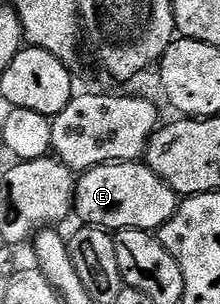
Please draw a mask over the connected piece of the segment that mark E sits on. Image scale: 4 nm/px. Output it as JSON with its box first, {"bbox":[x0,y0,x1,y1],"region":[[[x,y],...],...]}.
{"bbox":[74,161,178,231],"region":[[[125,161],[111,165],[97,165],[81,174],[74,186],[74,208],[79,222],[95,229],[117,231],[119,229],[161,229],[172,215],[176,215],[178,194],[168,187],[158,175],[144,163]]]}

